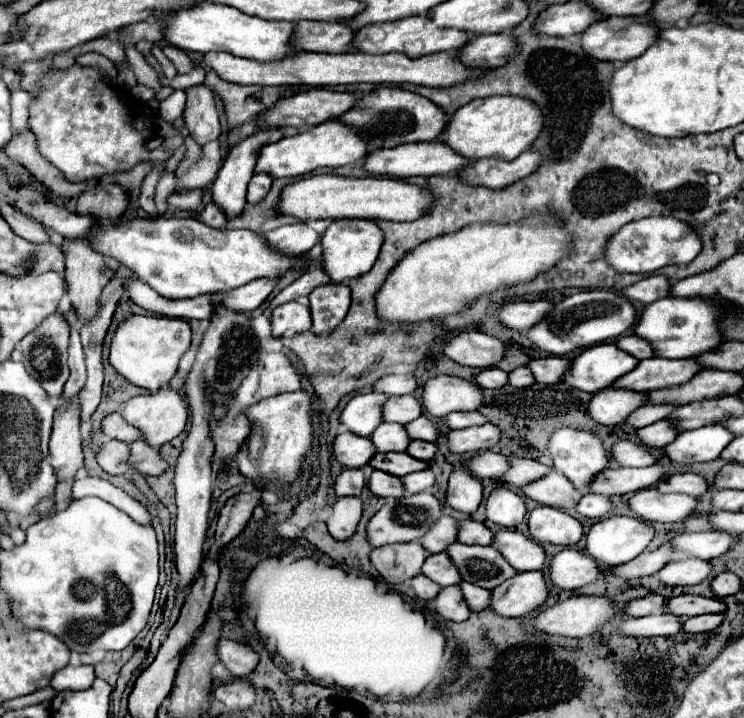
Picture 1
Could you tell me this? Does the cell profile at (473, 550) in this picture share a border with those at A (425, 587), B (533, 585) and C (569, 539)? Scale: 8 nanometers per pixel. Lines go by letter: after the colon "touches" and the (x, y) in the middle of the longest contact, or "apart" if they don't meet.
A: apart
B: touches (503, 581)
C: apart

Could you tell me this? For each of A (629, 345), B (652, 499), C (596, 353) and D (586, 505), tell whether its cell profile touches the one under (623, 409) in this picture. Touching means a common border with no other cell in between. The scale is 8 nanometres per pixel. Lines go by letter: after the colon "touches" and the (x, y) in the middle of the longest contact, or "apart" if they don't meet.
A: apart
B: apart
C: touches (599, 391)
D: apart

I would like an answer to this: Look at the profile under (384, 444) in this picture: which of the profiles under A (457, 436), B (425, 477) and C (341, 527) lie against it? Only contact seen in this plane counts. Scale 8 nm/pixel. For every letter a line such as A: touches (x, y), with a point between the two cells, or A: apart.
A: apart
B: apart
C: apart

